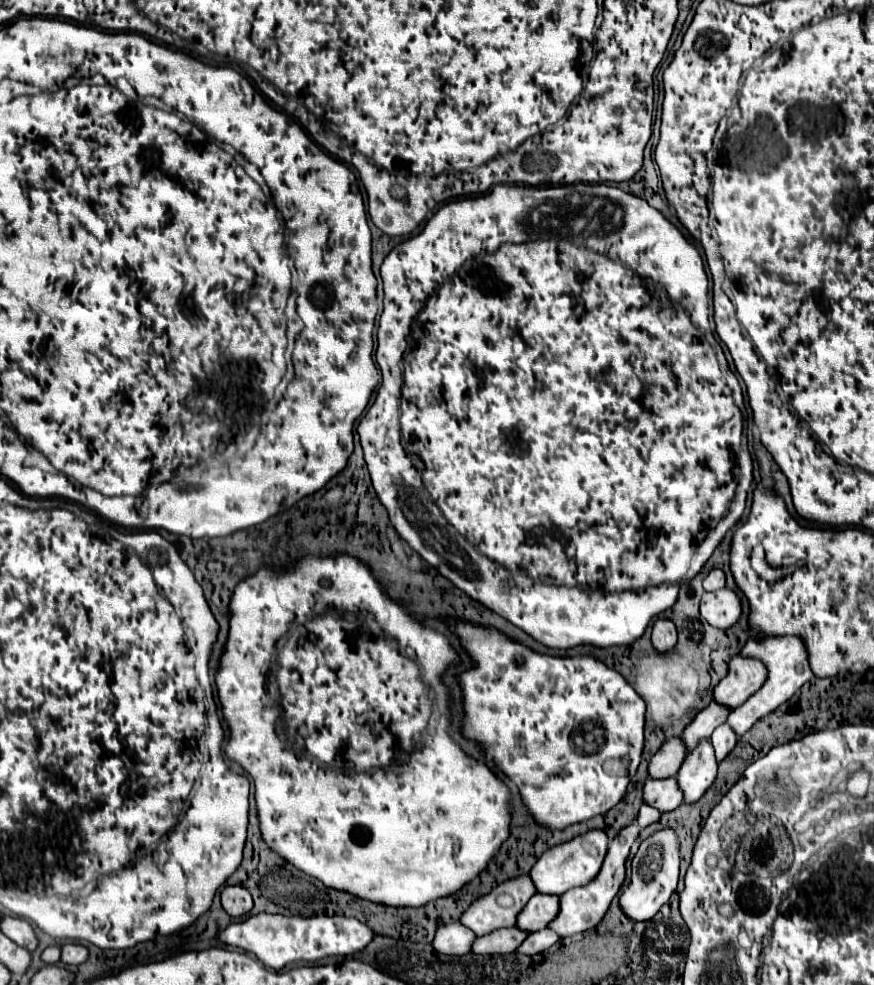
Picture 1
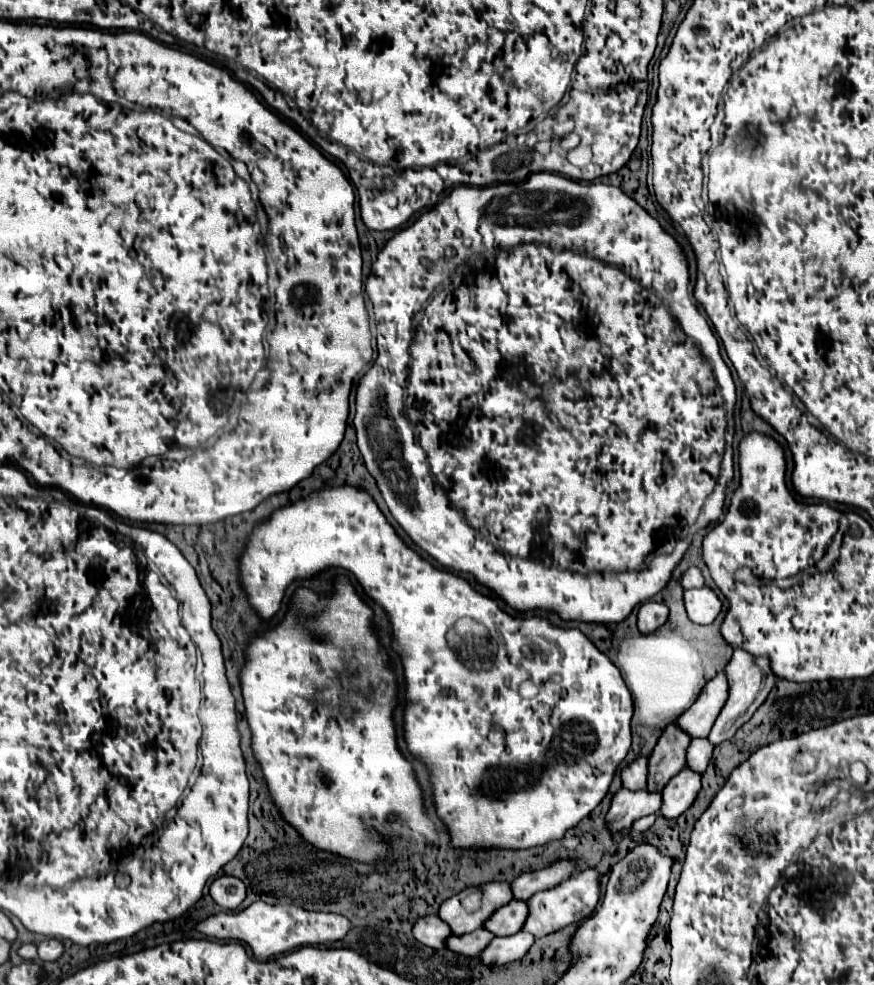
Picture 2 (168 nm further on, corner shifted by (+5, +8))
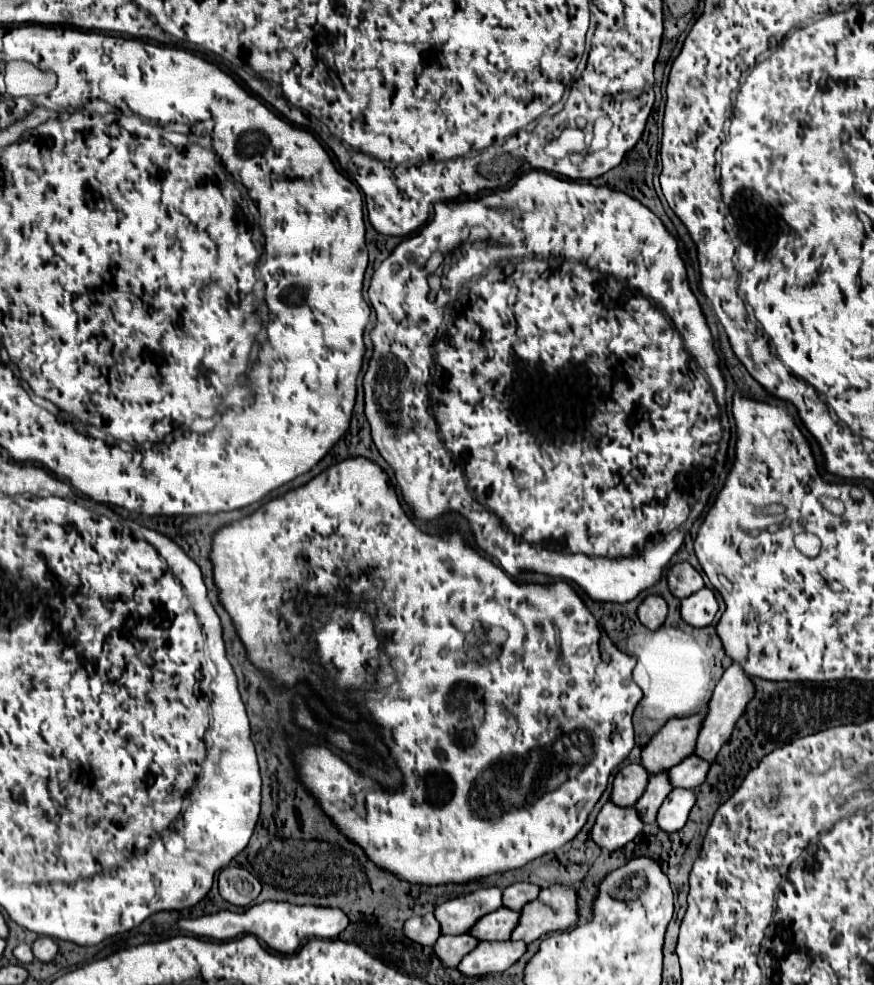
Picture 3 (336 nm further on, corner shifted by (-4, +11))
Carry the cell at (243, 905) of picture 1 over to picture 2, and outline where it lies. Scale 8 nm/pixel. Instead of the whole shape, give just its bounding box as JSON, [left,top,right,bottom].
[211,876,245,910]

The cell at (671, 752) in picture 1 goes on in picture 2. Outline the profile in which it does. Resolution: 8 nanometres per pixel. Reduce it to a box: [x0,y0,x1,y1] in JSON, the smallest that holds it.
[621,758,647,790]

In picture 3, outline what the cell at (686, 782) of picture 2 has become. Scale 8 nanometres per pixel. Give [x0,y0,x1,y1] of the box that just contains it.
[658,787,696,833]

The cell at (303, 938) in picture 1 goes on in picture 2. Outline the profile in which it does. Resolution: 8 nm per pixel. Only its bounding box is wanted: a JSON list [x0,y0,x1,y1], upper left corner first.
[195,902,351,960]

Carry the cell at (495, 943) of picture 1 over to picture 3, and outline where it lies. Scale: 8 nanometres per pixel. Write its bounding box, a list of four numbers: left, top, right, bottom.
[434,933,480,967]

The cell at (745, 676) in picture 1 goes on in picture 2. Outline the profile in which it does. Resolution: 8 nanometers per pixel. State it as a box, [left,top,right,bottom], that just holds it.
[675,672,727,740]

